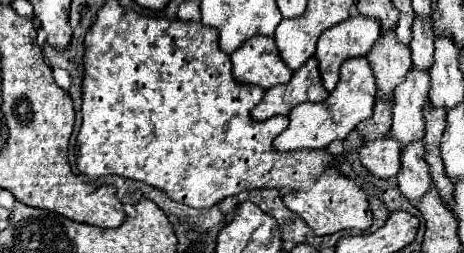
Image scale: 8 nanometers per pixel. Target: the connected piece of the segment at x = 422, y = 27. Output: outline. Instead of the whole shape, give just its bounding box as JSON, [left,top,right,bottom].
[410,19,434,71]

